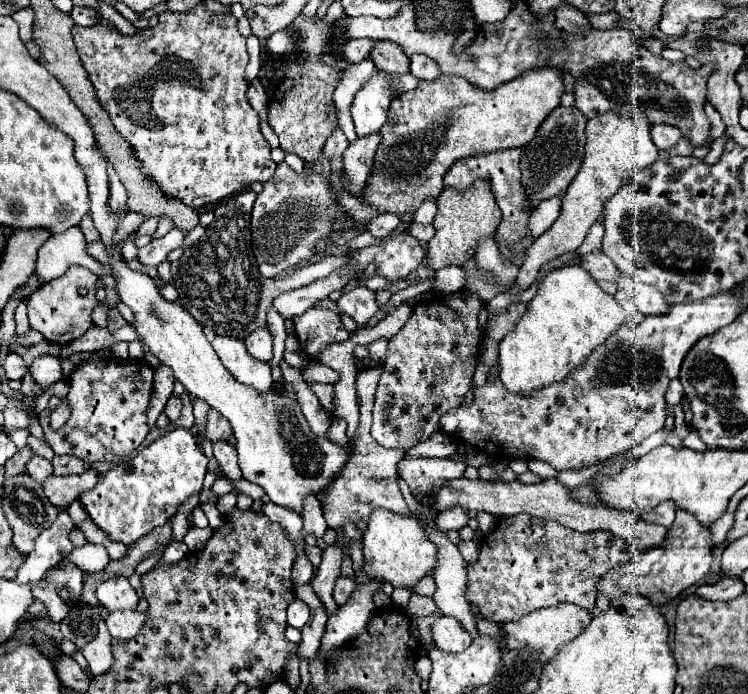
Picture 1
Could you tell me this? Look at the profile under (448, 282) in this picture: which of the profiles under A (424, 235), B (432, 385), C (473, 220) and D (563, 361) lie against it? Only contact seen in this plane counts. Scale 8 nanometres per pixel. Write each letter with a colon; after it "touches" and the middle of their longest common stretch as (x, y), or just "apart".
A: apart
B: touches (451, 293)
C: touches (446, 266)
D: apart

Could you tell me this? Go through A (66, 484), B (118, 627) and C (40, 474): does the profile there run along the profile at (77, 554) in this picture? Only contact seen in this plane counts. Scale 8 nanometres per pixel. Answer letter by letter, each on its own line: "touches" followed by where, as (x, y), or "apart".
A: apart
B: apart
C: apart

